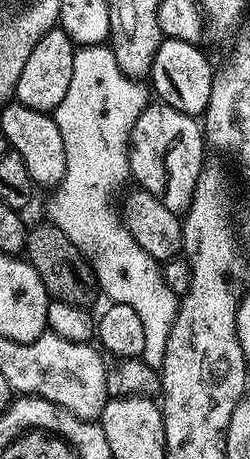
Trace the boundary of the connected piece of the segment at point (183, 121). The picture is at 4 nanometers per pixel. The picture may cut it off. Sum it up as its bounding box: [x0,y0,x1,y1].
[129,102,207,214]

